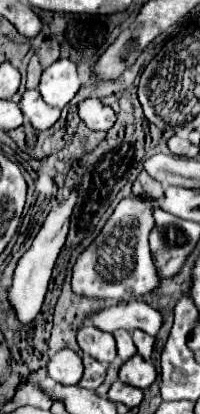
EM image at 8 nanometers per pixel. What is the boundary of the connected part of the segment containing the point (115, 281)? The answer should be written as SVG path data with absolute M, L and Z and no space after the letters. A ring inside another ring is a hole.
M130 196L122 198L100 234L90 242L90 246L76 258L72 266L72 292L86 298L102 298L102 300L118 300L130 302L158 288L160 276L156 272L148 236L156 226L152 210L156 202L148 196Z

